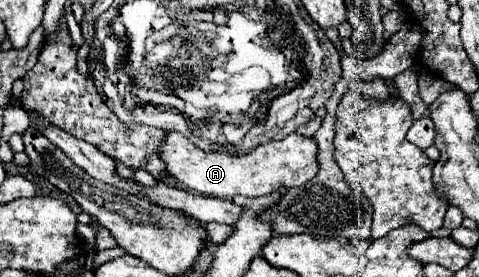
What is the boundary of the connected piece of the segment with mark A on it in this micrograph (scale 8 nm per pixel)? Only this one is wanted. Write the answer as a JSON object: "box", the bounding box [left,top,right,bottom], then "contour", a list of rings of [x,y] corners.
{"box":[161,133,319,199],"contour":[[[167,133],[165,145],[161,147],[161,157],[165,159],[167,171],[173,175],[173,179],[195,193],[231,199],[233,195],[245,195],[245,197],[263,197],[269,195],[281,187],[291,189],[305,185],[311,181],[319,171],[317,161],[317,141],[315,137],[303,137],[291,133],[289,137],[281,141],[271,141],[265,145],[259,145],[253,149],[253,153],[245,155],[231,155],[231,153],[207,153],[193,143],[187,141],[181,133]]]}

